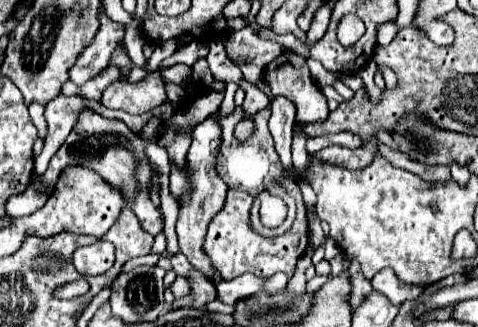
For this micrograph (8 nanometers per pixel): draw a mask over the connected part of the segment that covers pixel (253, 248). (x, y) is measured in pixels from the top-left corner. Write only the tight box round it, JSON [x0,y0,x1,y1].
[203,182,309,280]

